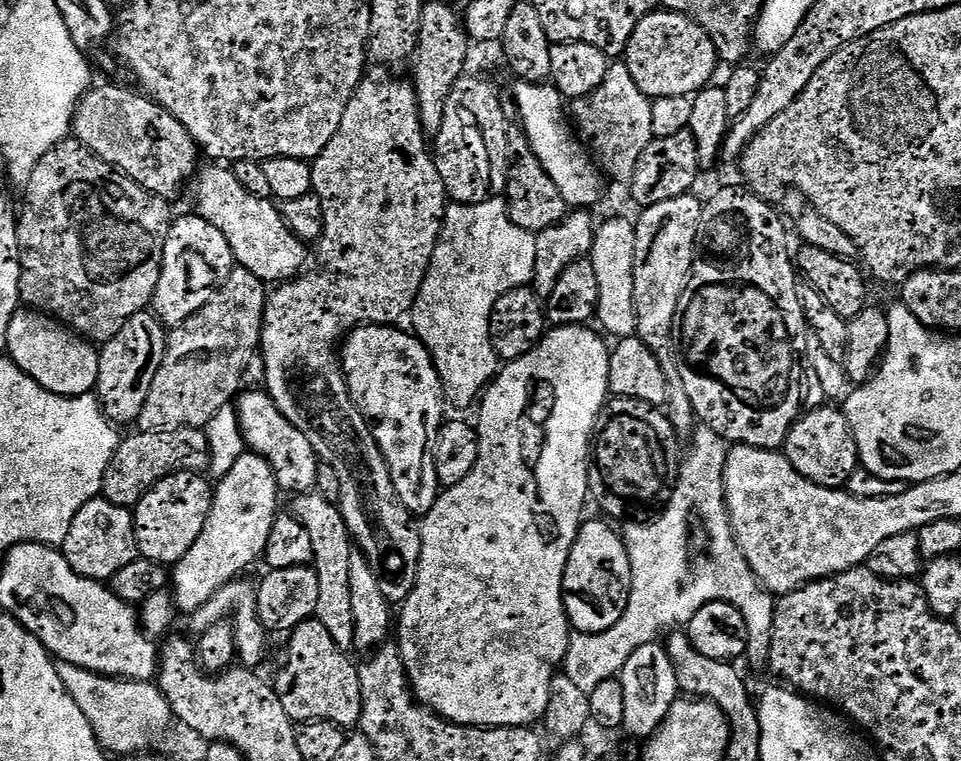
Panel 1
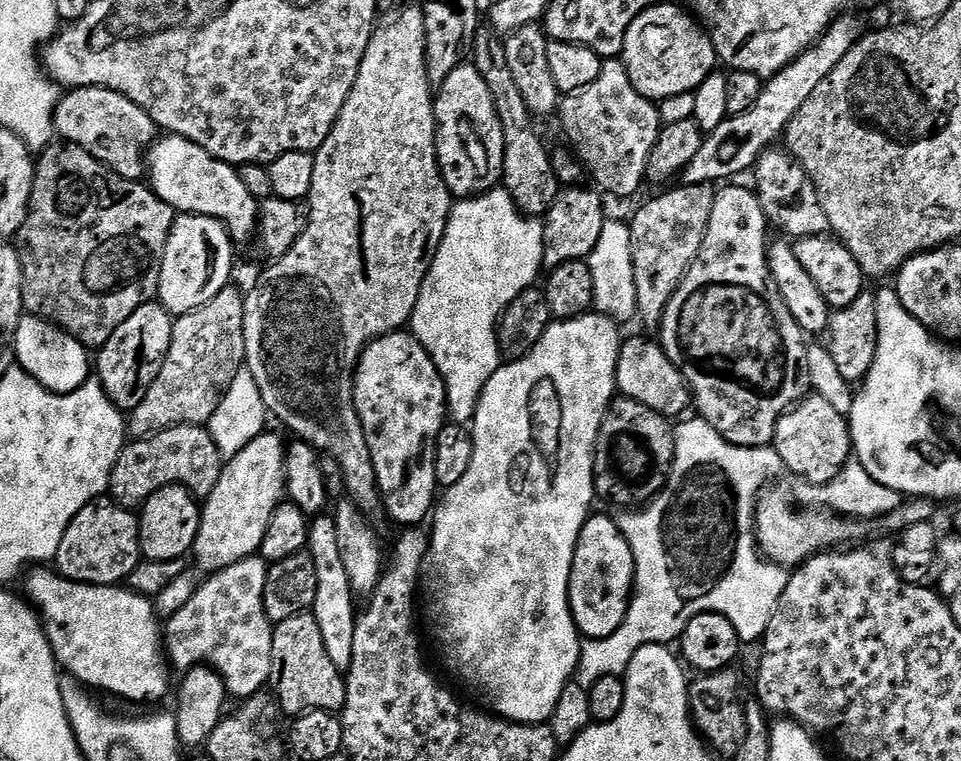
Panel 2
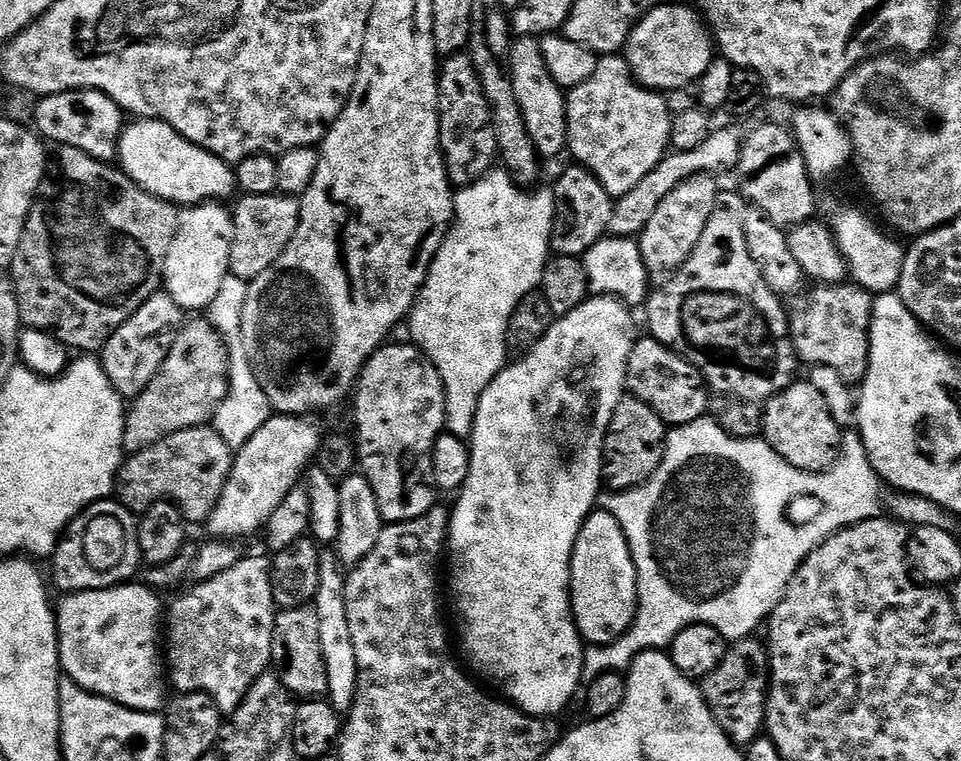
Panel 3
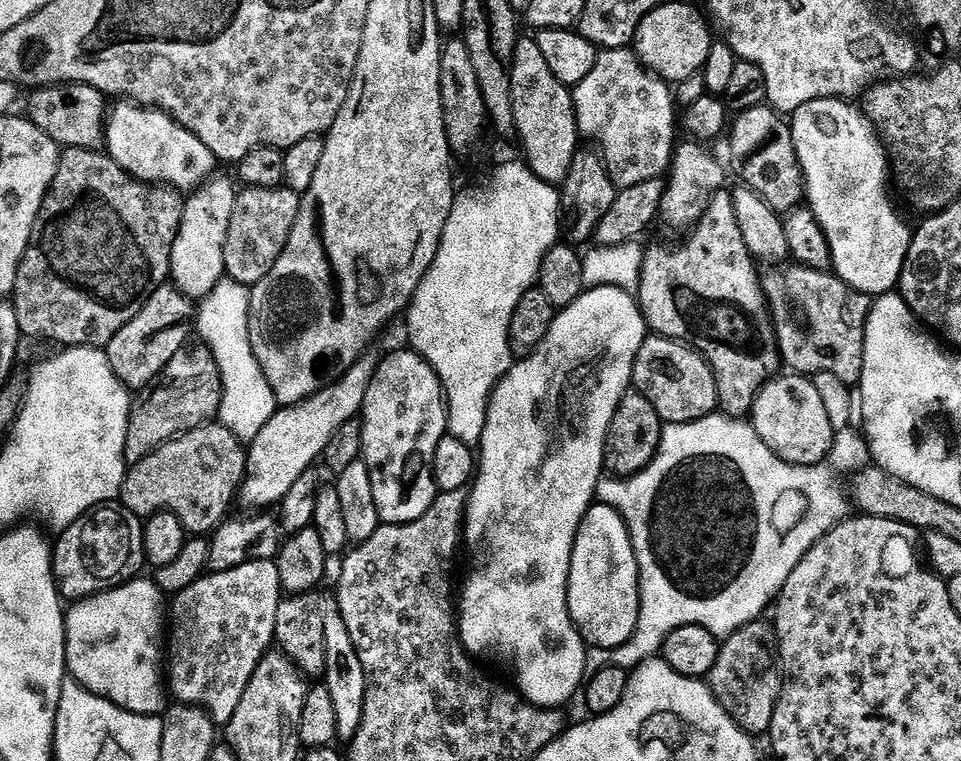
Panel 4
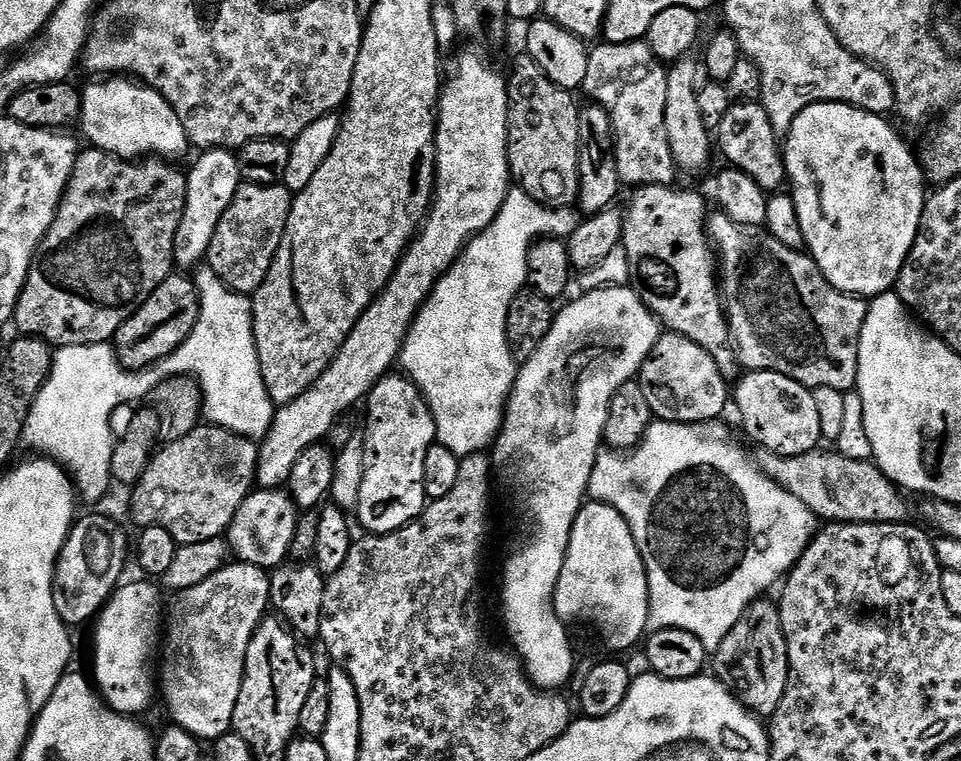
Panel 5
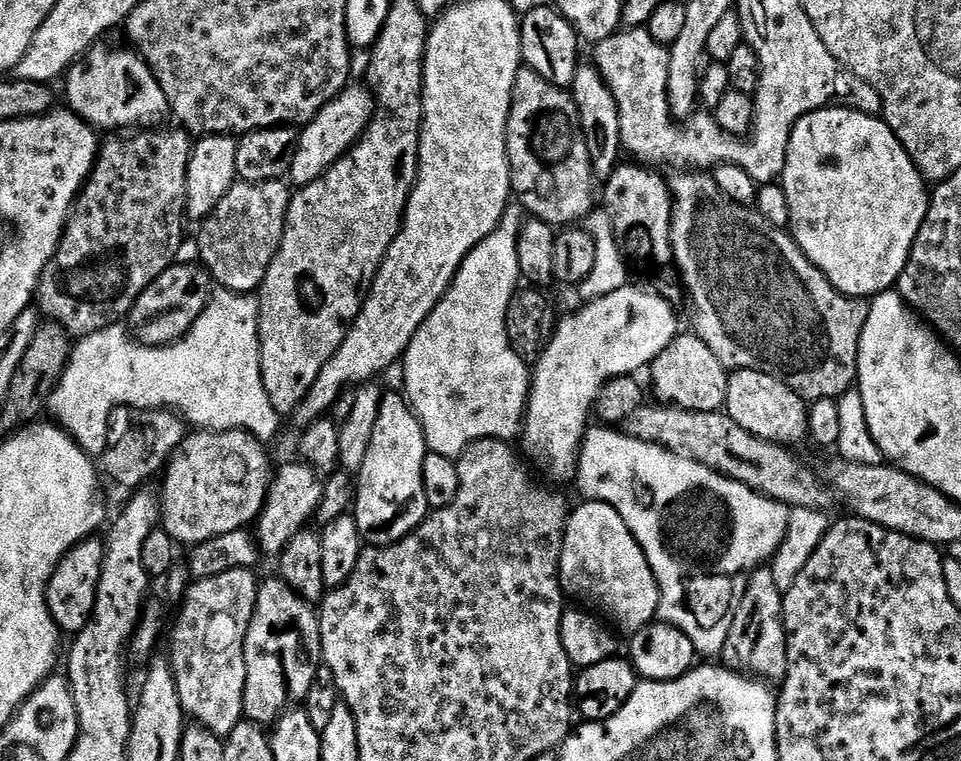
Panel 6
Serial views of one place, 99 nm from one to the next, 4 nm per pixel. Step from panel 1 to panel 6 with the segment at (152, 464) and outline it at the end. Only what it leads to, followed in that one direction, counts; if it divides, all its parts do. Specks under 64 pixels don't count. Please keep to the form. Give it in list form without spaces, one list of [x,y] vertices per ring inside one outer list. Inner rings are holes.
[[[199,430],[185,435],[163,469],[160,524],[177,545],[195,546],[218,534],[248,528],[264,509],[274,477],[265,441],[246,430]]]

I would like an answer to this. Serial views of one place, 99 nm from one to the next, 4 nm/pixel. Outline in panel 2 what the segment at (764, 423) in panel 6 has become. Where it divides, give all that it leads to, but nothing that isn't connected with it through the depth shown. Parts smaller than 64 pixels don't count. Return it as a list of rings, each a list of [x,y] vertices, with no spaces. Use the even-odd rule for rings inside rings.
[[[809,394],[800,401],[799,404],[792,405],[780,420],[776,423],[774,430],[774,438],[771,447],[775,448],[781,465],[785,469],[788,468],[796,476],[801,476],[808,486],[819,486],[828,484],[834,478],[838,478],[838,474],[847,466],[850,457],[853,455],[852,447],[852,429],[846,419],[846,416],[834,410],[829,402],[817,394]]]

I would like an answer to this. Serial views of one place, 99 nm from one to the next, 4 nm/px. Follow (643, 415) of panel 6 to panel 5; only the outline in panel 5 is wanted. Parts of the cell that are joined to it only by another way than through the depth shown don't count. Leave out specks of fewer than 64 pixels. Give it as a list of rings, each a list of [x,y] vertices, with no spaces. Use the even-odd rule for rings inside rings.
[[[817,450],[797,456],[761,451],[758,467],[775,484],[798,498],[821,521],[837,524],[903,524],[909,519],[905,493],[882,469],[867,460],[846,458],[837,450]]]

